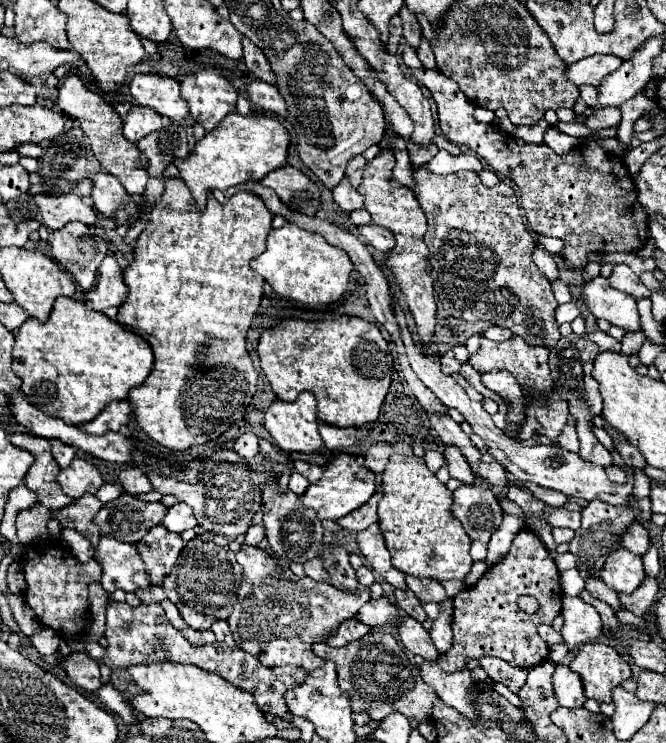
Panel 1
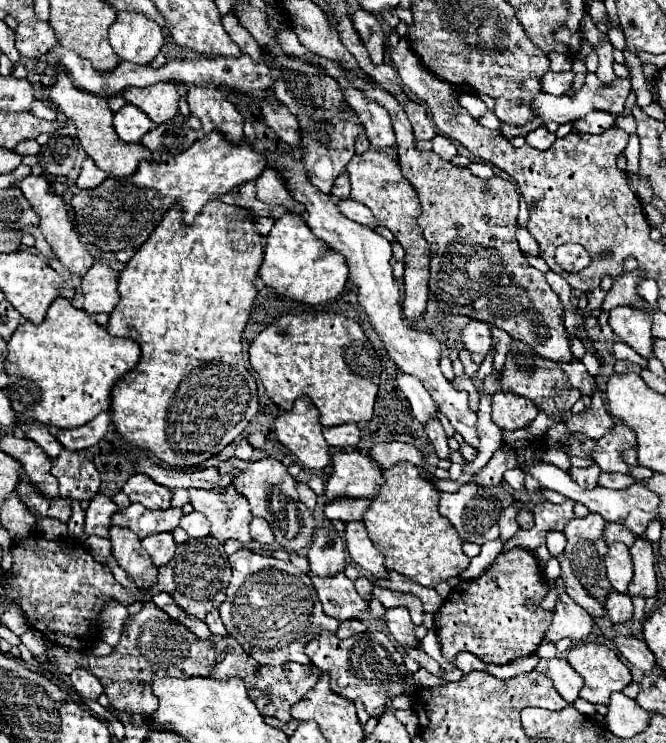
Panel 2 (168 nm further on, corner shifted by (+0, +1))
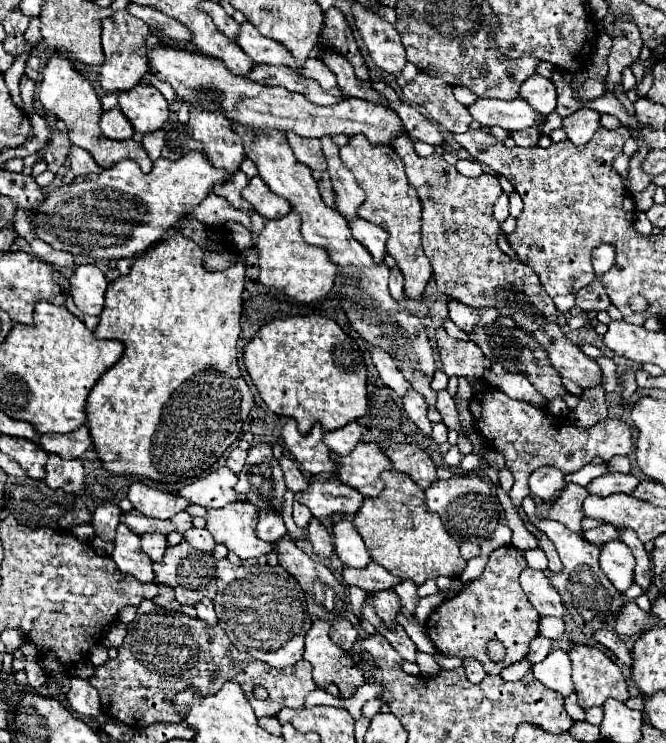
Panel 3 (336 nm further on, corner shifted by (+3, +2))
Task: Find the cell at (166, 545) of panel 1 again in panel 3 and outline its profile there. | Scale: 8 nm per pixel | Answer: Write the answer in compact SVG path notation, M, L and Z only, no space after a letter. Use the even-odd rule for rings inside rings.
M151 532L151 534L143 534L141 536L141 548L147 552L147 556L157 562L163 558L165 548L167 548L167 538L161 532Z

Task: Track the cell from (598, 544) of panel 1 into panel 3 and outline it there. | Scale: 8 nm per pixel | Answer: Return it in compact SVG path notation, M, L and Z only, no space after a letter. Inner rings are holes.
M539 520L537 528L543 534L547 534L547 538L555 544L559 558L563 562L563 570L559 574L549 572L549 580L553 582L553 586L557 586L563 602L573 606L585 622L593 622L593 620L603 624L613 622L621 612L625 600L621 598L623 594L609 582L609 578L599 568L599 546L589 544L581 534L575 534L563 524L553 520Z

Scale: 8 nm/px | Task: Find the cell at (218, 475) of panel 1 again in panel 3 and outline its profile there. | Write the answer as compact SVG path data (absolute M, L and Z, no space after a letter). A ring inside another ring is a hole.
M233 502L219 510L209 510L207 530L213 540L225 544L241 560L261 558L273 552L273 544L261 542L255 534L259 510L251 502Z

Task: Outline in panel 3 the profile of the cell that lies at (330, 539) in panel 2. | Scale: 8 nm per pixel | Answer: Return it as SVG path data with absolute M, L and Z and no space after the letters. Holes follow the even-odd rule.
M311 518L307 534L309 534L309 542L315 548L315 554L321 560L329 560L333 554L333 540L331 540L331 534L327 532L327 528L321 524L321 520Z

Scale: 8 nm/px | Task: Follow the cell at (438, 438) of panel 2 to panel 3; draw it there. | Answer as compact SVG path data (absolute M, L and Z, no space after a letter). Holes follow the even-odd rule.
M409 388L403 396L403 408L409 414L409 418L419 426L419 430L429 436L431 434L431 422L427 418L425 398L421 398L421 394L417 394L417 390Z

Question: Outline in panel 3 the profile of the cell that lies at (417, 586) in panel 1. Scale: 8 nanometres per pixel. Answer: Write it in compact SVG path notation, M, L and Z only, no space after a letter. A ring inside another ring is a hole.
M369 562L365 568L351 568L345 566L341 572L341 578L347 586L359 586L365 592L379 592L389 590L395 584L401 582L401 578L389 574L385 568L381 568L375 562Z

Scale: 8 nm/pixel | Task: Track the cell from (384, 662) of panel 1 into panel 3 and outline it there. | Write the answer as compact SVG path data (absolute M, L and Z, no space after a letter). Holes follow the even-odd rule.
M315 618L305 638L303 660L313 664L313 680L321 690L335 684L343 698L355 694L355 690L365 682L363 666L353 666L349 652L335 646L329 638L329 622Z

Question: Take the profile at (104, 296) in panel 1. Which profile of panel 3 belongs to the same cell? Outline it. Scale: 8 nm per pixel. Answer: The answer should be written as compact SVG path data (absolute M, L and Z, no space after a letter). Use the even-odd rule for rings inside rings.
M77 266L69 284L69 294L83 314L99 316L103 312L107 280L97 266Z

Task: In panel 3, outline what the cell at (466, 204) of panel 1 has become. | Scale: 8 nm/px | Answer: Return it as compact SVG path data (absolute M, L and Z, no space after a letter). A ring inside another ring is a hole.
M405 134L393 142L393 148L401 156L401 160L405 164L409 184L417 190L419 200L423 204L423 248L425 248L425 256L429 258L429 262L433 266L433 278L435 278L435 284L437 284L439 292L445 294L445 296L451 296L459 302L465 302L467 306L497 308L503 316L513 316L517 320L517 328L525 330L541 346L545 346L545 350L551 358L551 364L555 366L555 370L561 376L573 380L583 390L587 390L589 386L601 386L601 368L599 368L599 364L595 360L587 358L563 334L561 326L557 324L557 308L553 306L553 300L545 294L543 286L539 284L537 274L529 266L525 266L523 262L515 262L513 258L509 258L505 252L501 252L501 248L497 244L501 228L499 228L499 222L493 218L493 204L495 204L497 196L501 194L499 180L493 174L481 174L477 178L461 176L455 170L455 166L447 164L439 154L431 154L427 158L421 158L421 156L415 154L411 138L405 136Z

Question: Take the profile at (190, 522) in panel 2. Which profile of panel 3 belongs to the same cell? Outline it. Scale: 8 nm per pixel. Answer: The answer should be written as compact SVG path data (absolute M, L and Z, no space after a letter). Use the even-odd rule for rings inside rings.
M205 528L187 530L185 542L189 542L189 546L193 546L197 552L205 552L205 554L211 554L215 548L215 540L211 538L209 530L205 530Z

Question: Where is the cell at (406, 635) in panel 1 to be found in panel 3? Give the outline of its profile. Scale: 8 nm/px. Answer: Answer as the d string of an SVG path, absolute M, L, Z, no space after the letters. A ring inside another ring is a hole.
M385 590L385 592L375 592L373 594L373 606L377 610L377 616L383 620L387 628L395 626L395 614L399 612L399 598L395 590Z

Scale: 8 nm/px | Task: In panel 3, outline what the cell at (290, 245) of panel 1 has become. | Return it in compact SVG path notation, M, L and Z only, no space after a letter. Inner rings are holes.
M295 212L279 220L269 220L261 234L257 236L257 250L259 250L259 270L261 270L261 284L267 288L277 288L287 296L299 302L316 302L331 292L337 266L331 262L329 254L319 246L309 246L303 242L299 232L301 218Z

